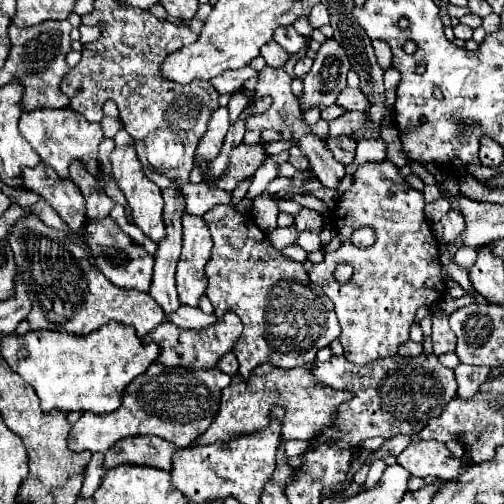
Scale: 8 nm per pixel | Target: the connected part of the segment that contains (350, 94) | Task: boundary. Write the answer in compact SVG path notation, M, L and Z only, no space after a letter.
M345 88L339 98L337 104L345 110L369 110L371 102L363 96L363 92L359 88Z

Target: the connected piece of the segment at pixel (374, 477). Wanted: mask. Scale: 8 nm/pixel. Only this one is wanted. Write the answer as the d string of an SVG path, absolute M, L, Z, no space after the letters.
M375 458L375 460L371 460L371 466L369 466L369 476L367 476L365 488L371 488L371 486L375 486L375 484L377 484L377 480L381 478L383 470L385 470L385 462L383 462L381 458Z

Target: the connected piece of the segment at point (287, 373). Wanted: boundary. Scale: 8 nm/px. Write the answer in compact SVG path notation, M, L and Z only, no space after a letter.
M261 364L257 370L253 370L249 380L243 380L241 374L233 376L231 384L223 390L221 406L213 424L201 438L197 438L197 444L213 444L217 440L229 442L239 434L249 434L263 428L269 422L269 412L275 404L285 408L281 430L281 436L285 440L313 440L317 434L321 434L321 430L329 428L337 406L349 398L349 390L321 386L321 382L313 378L313 366L301 366L297 370L277 370L277 366Z

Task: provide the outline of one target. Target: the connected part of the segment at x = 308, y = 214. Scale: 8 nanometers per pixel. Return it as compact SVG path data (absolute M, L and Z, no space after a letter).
M303 208L297 216L295 216L295 228L299 232L309 230L309 232L321 232L323 230L323 218L319 212Z

